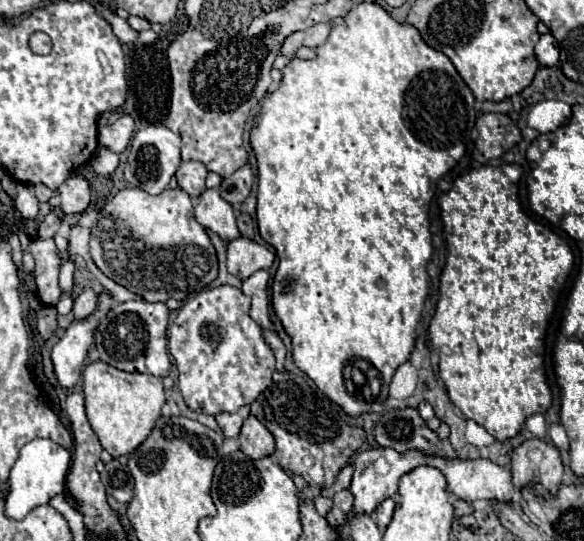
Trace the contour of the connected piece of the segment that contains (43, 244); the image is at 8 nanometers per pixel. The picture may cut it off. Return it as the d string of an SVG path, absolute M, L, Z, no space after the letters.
M54 238L48 240L32 240L30 252L36 260L36 284L38 284L38 296L44 304L56 306L60 298L60 286L58 286L58 268L60 268L60 256L58 248L54 244Z

